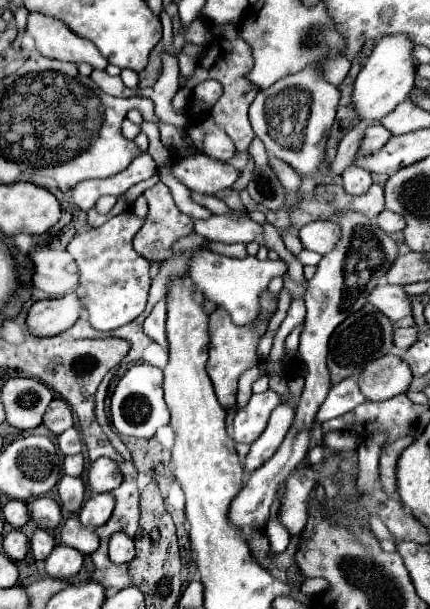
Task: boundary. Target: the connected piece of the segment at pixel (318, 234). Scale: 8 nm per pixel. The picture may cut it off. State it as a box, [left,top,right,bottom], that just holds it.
[299,221,339,255]

